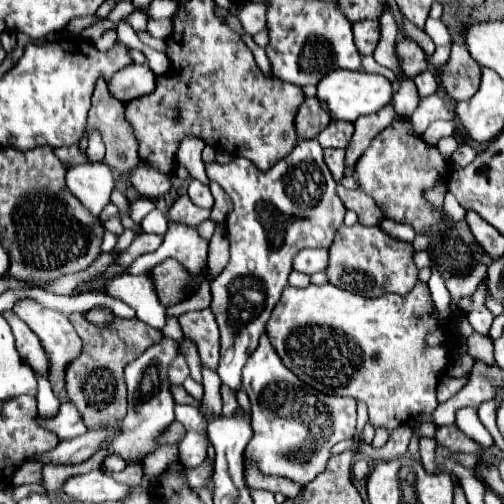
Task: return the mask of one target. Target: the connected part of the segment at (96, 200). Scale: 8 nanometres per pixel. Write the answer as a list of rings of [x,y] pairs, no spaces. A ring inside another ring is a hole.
[[[81,163],[67,169],[67,187],[83,203],[91,215],[101,215],[103,207],[109,203],[115,179],[113,171],[105,163]]]

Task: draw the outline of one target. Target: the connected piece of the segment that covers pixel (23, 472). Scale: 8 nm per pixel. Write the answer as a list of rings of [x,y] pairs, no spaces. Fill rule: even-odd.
[[[38,461],[25,462],[13,474],[12,485],[21,486],[25,484],[37,483],[42,479],[42,468],[44,464]]]

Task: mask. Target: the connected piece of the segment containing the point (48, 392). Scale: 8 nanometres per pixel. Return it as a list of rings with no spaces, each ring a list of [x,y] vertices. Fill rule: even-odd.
[[[35,371],[35,376],[37,376],[38,383],[38,393],[37,393],[37,403],[39,403],[39,415],[43,419],[51,419],[59,413],[59,405],[61,401],[57,399],[57,395],[53,393],[53,387],[46,377],[37,373]]]

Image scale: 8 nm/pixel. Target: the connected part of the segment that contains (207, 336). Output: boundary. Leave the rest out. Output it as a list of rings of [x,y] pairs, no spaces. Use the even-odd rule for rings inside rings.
[[[201,309],[201,311],[183,313],[179,317],[179,323],[183,327],[185,337],[195,341],[199,355],[201,355],[201,365],[205,365],[209,369],[217,369],[217,363],[219,363],[219,329],[217,329],[213,311]]]

